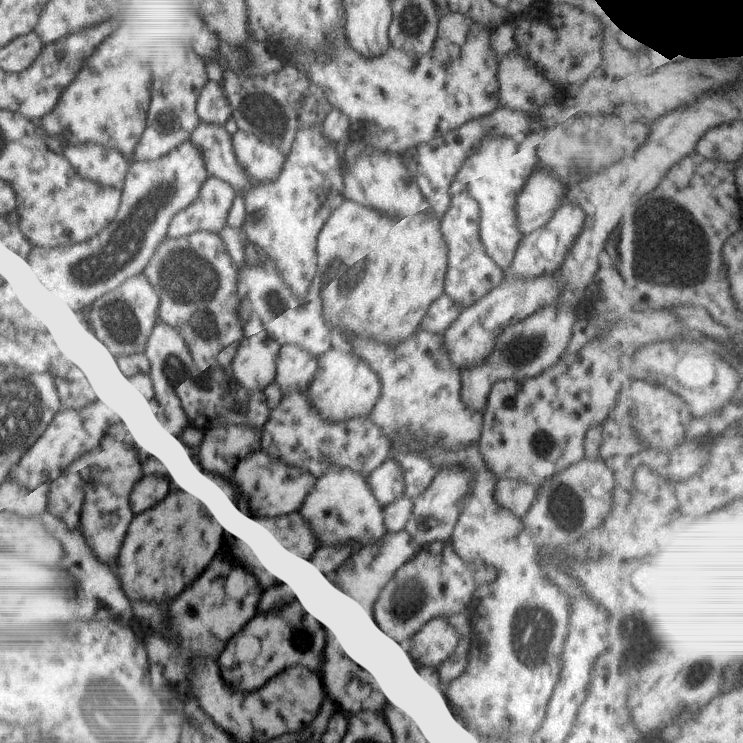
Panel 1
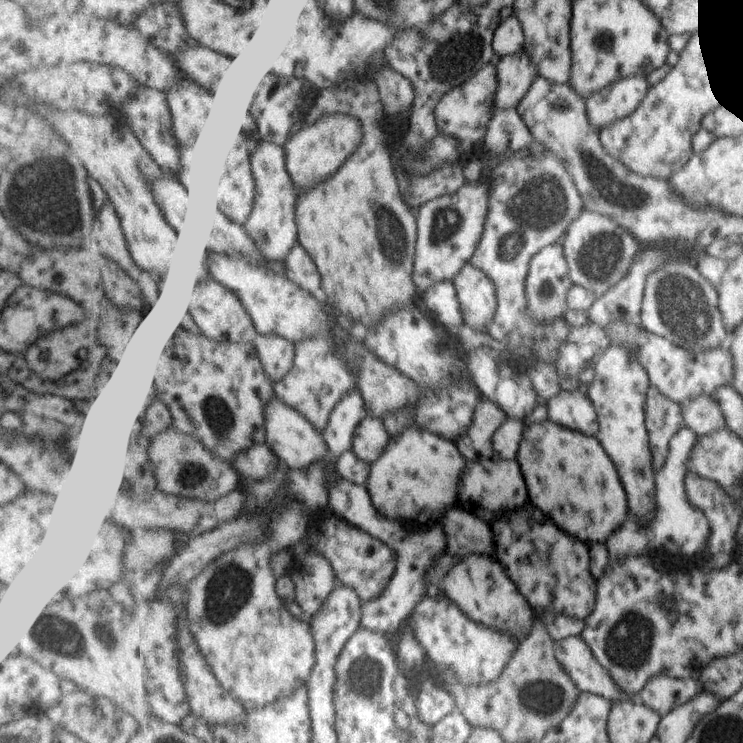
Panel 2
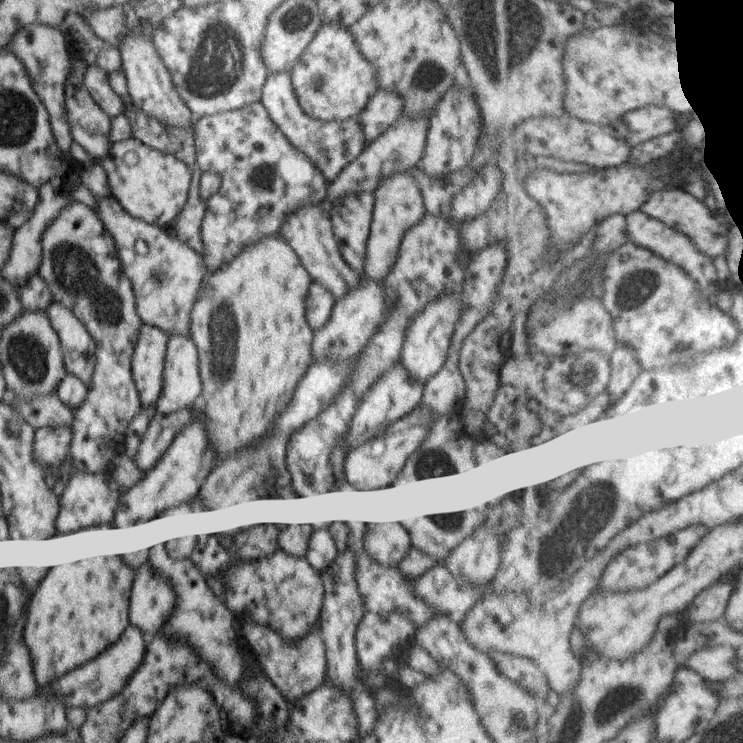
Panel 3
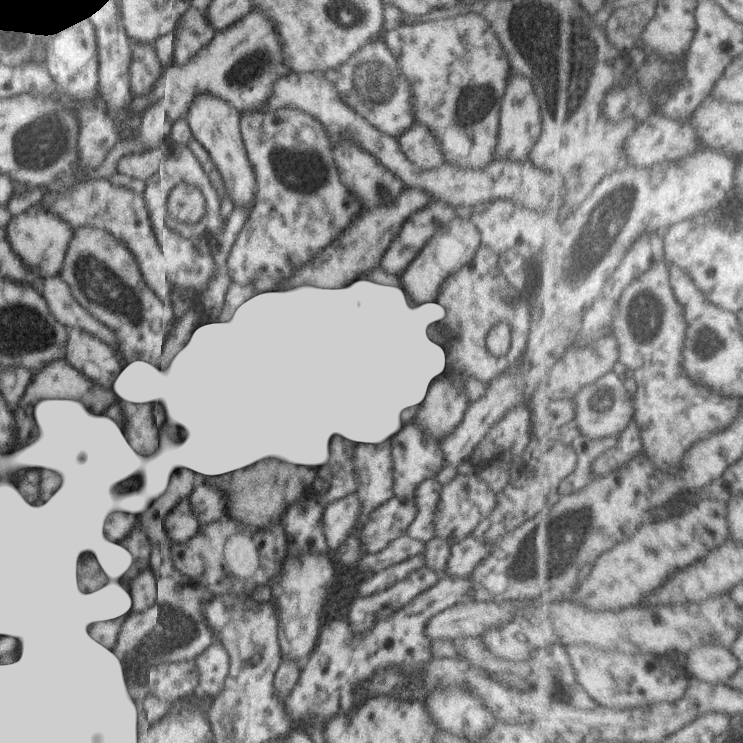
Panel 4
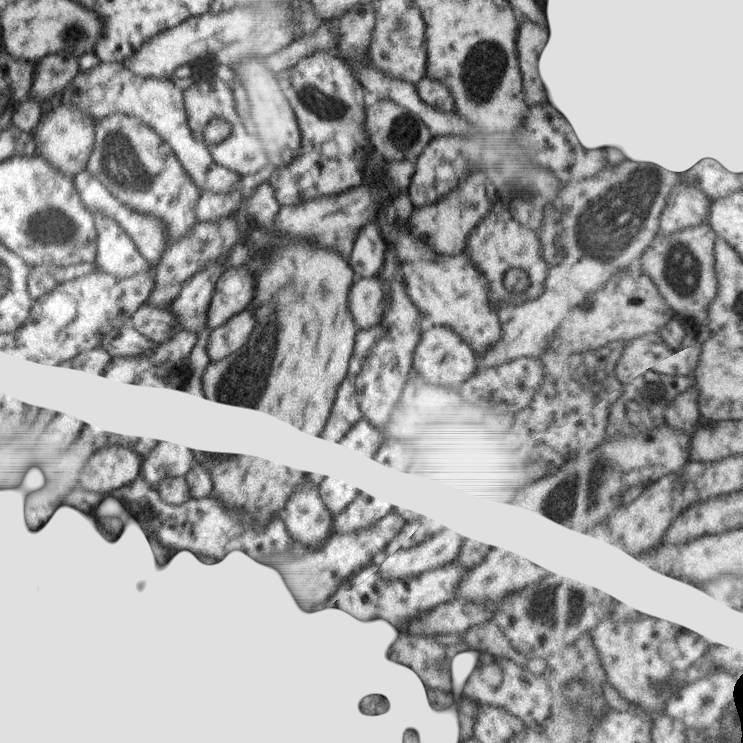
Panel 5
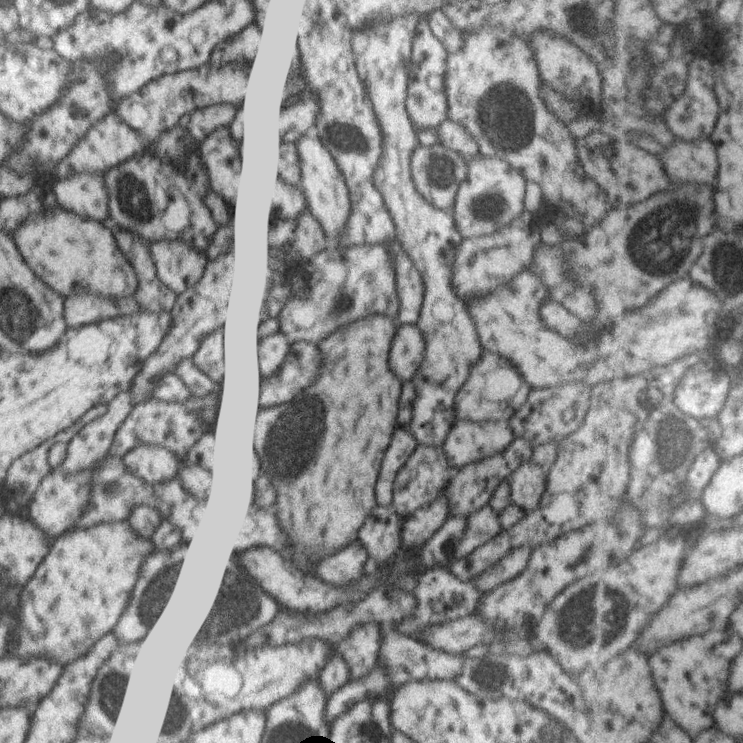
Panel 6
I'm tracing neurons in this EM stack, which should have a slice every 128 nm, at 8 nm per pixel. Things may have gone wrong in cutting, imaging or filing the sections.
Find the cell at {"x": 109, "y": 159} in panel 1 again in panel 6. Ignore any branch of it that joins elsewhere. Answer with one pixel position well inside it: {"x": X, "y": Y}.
{"x": 85, "y": 195}

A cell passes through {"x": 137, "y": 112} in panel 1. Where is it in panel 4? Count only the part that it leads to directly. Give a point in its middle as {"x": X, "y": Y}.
{"x": 33, "y": 139}

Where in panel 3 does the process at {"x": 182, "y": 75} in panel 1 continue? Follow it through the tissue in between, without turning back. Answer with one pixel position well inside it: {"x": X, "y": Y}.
{"x": 44, "y": 50}

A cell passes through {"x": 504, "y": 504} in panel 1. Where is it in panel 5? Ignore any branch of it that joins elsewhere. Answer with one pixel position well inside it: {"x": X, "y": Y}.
{"x": 394, "y": 458}

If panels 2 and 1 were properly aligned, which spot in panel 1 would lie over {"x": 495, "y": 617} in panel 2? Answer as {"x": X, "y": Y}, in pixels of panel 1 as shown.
{"x": 238, "y": 695}

